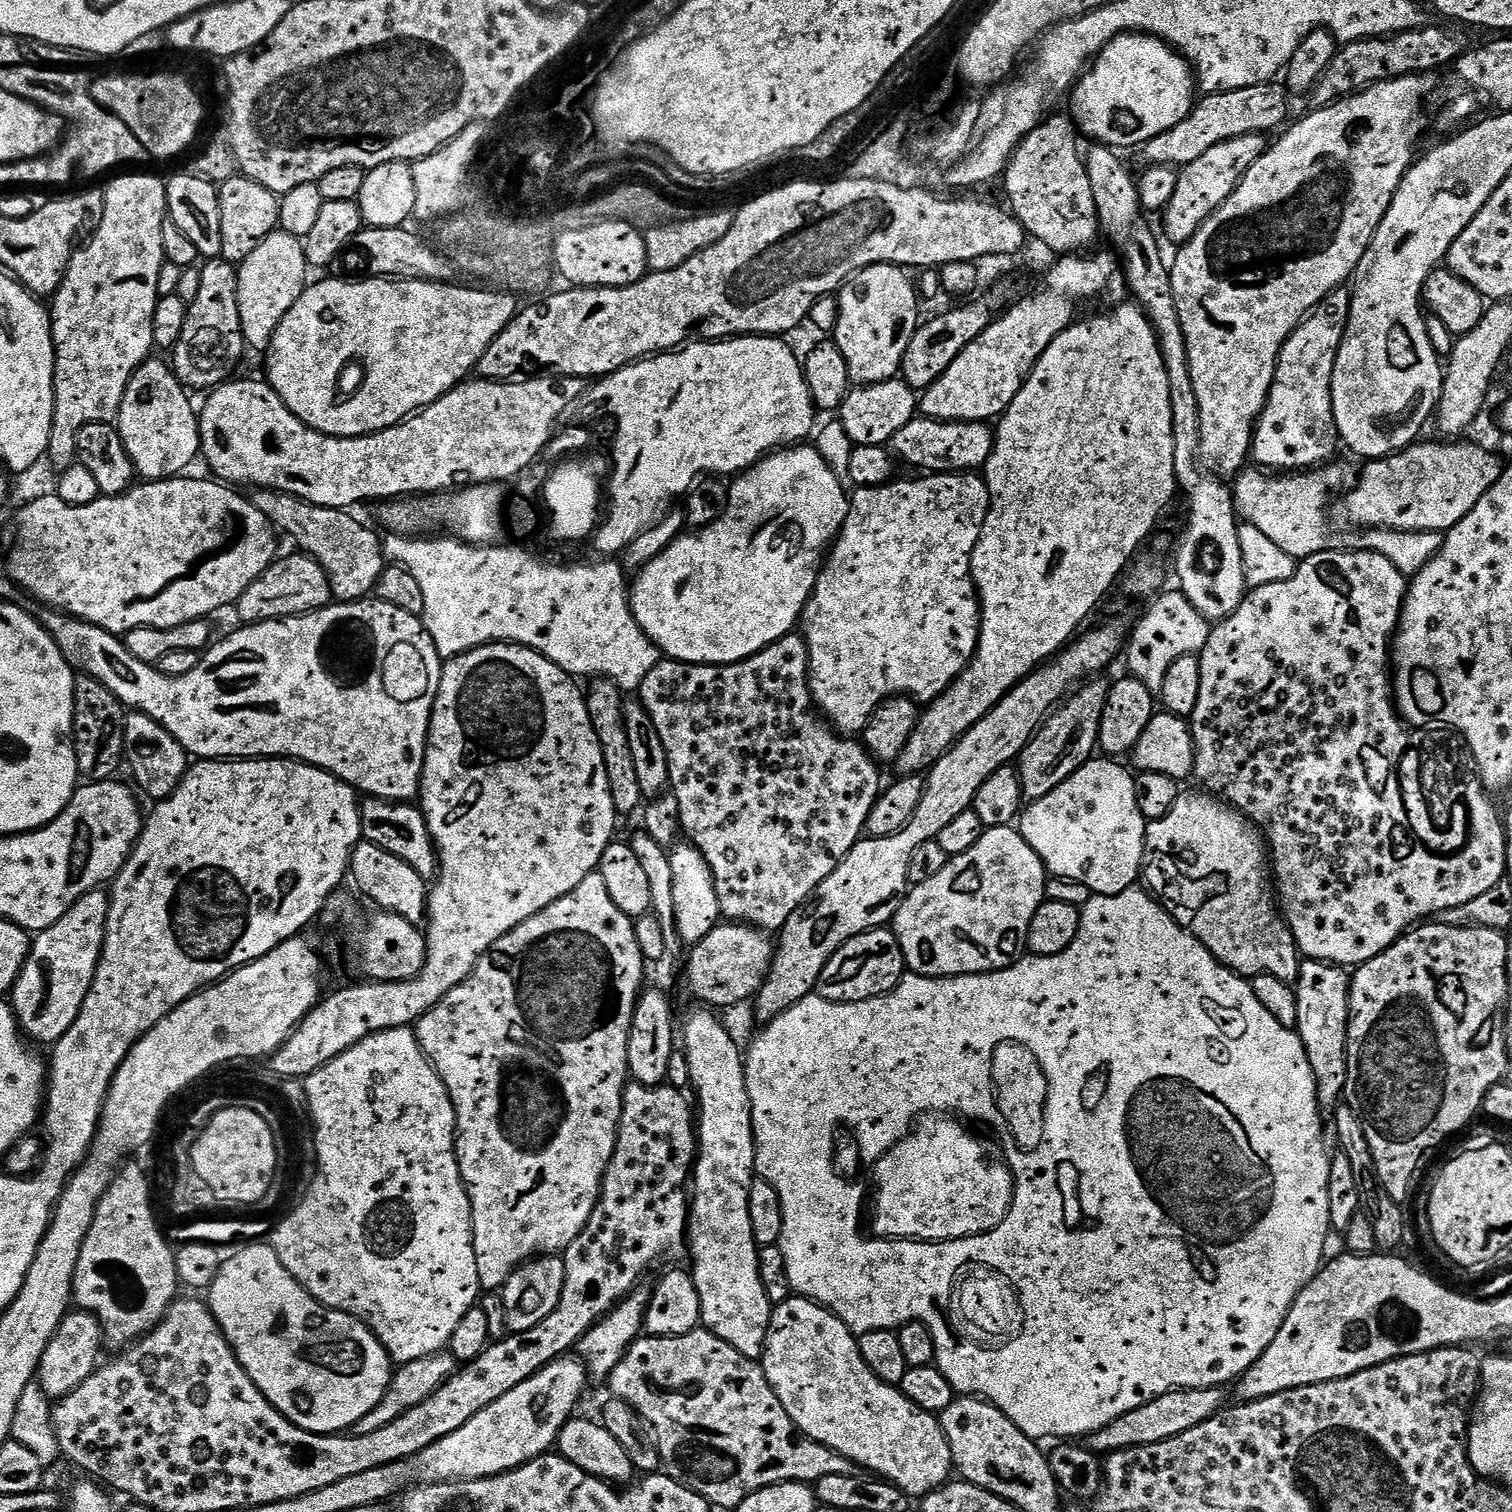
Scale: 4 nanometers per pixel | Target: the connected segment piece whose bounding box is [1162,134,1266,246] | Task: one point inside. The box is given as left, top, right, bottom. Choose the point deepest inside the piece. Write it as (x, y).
(1203, 185)

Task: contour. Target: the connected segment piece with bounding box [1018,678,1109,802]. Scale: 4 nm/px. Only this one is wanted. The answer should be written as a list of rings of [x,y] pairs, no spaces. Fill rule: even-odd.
[[[1100,678],[1081,683],[1067,697],[1066,703],[1057,707],[1040,725],[1038,731],[1032,735],[1032,741],[1020,751],[1018,775],[1020,791],[1025,801],[1046,798],[1050,790],[1062,786],[1062,782],[1073,776],[1077,765],[1091,753],[1088,751],[1097,747],[1100,739],[1100,719],[1108,701],[1108,689],[1109,685],[1103,684]]]

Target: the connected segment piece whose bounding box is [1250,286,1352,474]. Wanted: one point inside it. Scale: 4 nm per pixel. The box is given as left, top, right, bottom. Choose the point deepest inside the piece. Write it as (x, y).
(1295, 431)

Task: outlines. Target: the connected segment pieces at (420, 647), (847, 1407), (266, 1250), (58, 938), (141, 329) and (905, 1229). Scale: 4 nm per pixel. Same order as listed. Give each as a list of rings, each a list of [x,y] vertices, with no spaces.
[[[365,598],[351,602],[333,602],[317,612],[308,612],[304,616],[291,616],[285,620],[267,620],[261,624],[249,624],[237,627],[237,632],[229,634],[225,640],[211,645],[199,657],[197,665],[185,676],[168,676],[160,672],[156,666],[146,662],[138,662],[130,650],[126,650],[123,639],[119,635],[102,630],[74,616],[66,616],[63,612],[44,610],[38,619],[44,629],[52,635],[52,641],[73,666],[81,664],[87,675],[94,677],[114,698],[120,700],[125,709],[141,712],[154,722],[158,722],[175,740],[184,747],[185,752],[196,758],[205,760],[231,760],[233,758],[287,758],[301,760],[304,764],[312,764],[316,768],[325,768],[332,776],[345,780],[357,793],[368,798],[390,800],[393,802],[412,802],[420,791],[420,771],[424,768],[424,751],[428,745],[428,727],[432,717],[432,704],[436,701],[436,688],[440,685],[442,657],[436,653],[430,634],[424,629],[423,619],[415,612],[407,612],[398,606],[390,606],[375,598]]]
[[[792,1294],[789,1295],[786,1302],[773,1307],[770,1326],[768,1327],[766,1342],[764,1343],[762,1367],[766,1378],[770,1382],[770,1386],[774,1390],[774,1394],[778,1394],[778,1402],[782,1402],[782,1410],[786,1410],[786,1414],[790,1414],[794,1426],[801,1436],[806,1436],[809,1440],[818,1442],[822,1446],[826,1446],[830,1450],[842,1454],[842,1458],[846,1458],[851,1464],[856,1465],[857,1469],[863,1470],[865,1473],[879,1479],[886,1480],[889,1484],[898,1486],[909,1498],[926,1497],[934,1490],[942,1487],[943,1484],[949,1483],[951,1476],[948,1475],[953,1475],[954,1472],[952,1455],[950,1454],[950,1446],[946,1442],[946,1434],[942,1430],[939,1419],[933,1413],[914,1406],[914,1402],[910,1402],[910,1398],[906,1398],[901,1394],[897,1385],[882,1382],[882,1378],[878,1378],[870,1370],[870,1366],[866,1366],[866,1362],[860,1353],[859,1339],[834,1313],[823,1308],[821,1304],[815,1304],[813,1300],[806,1300],[802,1296]]]
[[[252,1242],[233,1252],[236,1253],[234,1253],[229,1260],[227,1257],[227,1259],[221,1263],[220,1273],[217,1274],[215,1282],[212,1283],[212,1287],[207,1289],[206,1303],[211,1311],[212,1317],[216,1319],[217,1323],[220,1324],[221,1330],[224,1331],[224,1337],[228,1339],[228,1345],[232,1348],[233,1352],[236,1353],[238,1362],[246,1370],[248,1380],[253,1389],[255,1389],[263,1399],[269,1400],[291,1424],[297,1424],[302,1430],[312,1432],[315,1436],[344,1434],[349,1430],[355,1429],[356,1424],[362,1418],[366,1418],[366,1414],[370,1414],[370,1410],[374,1410],[374,1406],[378,1406],[378,1402],[382,1402],[382,1398],[386,1394],[390,1383],[390,1368],[388,1372],[390,1357],[382,1346],[380,1339],[378,1339],[362,1321],[356,1320],[350,1314],[328,1308],[325,1304],[319,1304],[319,1302],[304,1289],[304,1285],[300,1284],[288,1273],[286,1266],[282,1266],[282,1262],[278,1258],[276,1251],[272,1249],[271,1243]]]
[[[104,890],[87,892],[82,899],[74,902],[74,906],[70,906],[70,910],[66,910],[66,914],[62,914],[62,918],[58,918],[58,922],[54,922],[54,926],[35,933],[32,949],[28,951],[26,962],[10,993],[10,1003],[16,1014],[19,1031],[29,1041],[32,1039],[40,1044],[48,1044],[47,1046],[55,1045],[56,1041],[62,1038],[62,1034],[66,1034],[66,1030],[74,1026],[78,1018],[82,1002],[94,982],[96,967],[104,949],[104,930],[108,921],[110,896],[107,891],[100,891]]]
[[[120,176],[108,184],[104,192],[104,213],[100,216],[100,225],[92,236],[92,241],[84,249],[73,251],[72,261],[64,272],[64,280],[56,295],[50,300],[50,315],[52,318],[52,341],[56,347],[56,373],[54,374],[54,386],[56,387],[56,401],[54,402],[54,422],[50,430],[50,442],[46,453],[47,463],[52,463],[56,470],[69,468],[77,463],[76,439],[78,430],[87,424],[112,424],[120,415],[120,400],[126,394],[126,386],[130,378],[136,373],[137,368],[144,365],[144,361],[153,355],[154,345],[154,306],[160,300],[158,292],[158,276],[165,262],[164,247],[162,246],[162,230],[168,220],[168,190],[165,181],[156,176]]]
[[[927,1115],[875,1161],[878,1192],[873,1233],[879,1239],[960,1240],[992,1232],[1008,1216],[1015,1192],[1009,1165],[994,1158],[961,1124],[952,1116]]]

